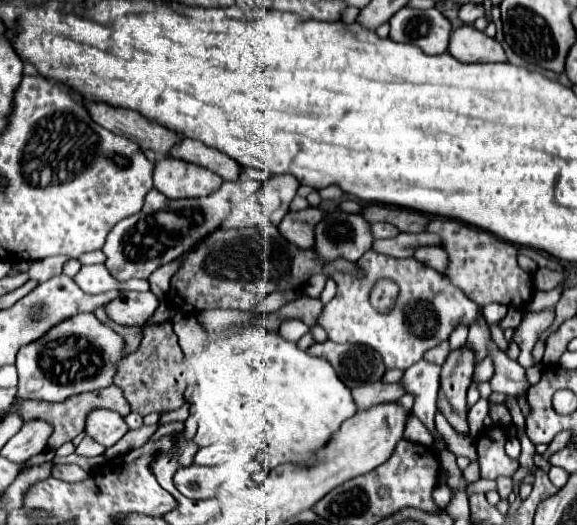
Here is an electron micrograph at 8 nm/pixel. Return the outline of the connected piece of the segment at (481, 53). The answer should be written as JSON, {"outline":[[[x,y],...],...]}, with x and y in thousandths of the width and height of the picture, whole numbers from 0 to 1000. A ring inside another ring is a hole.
{"outline":[[[804,48],[783,63],[776,101],[801,120],[877,116],[870,86],[818,48]]]}

